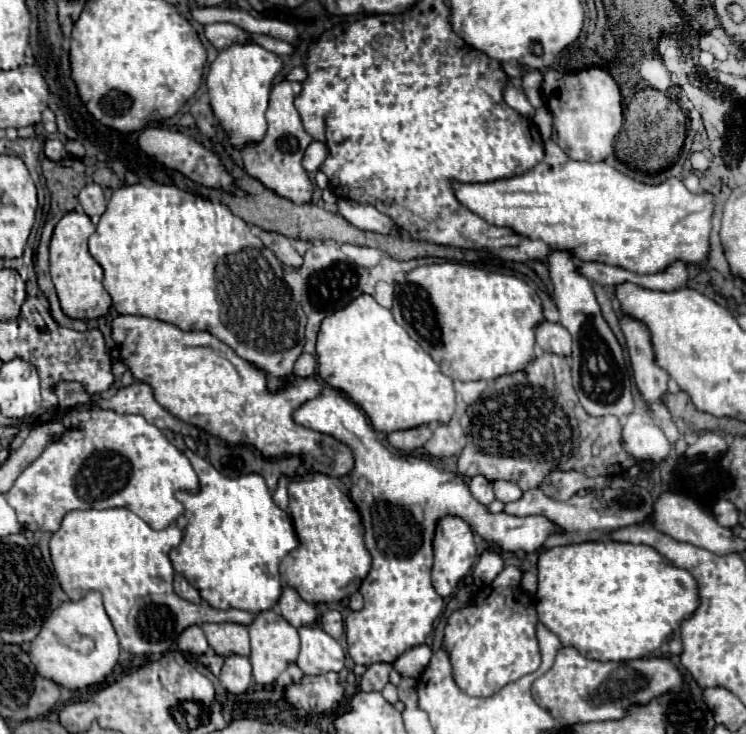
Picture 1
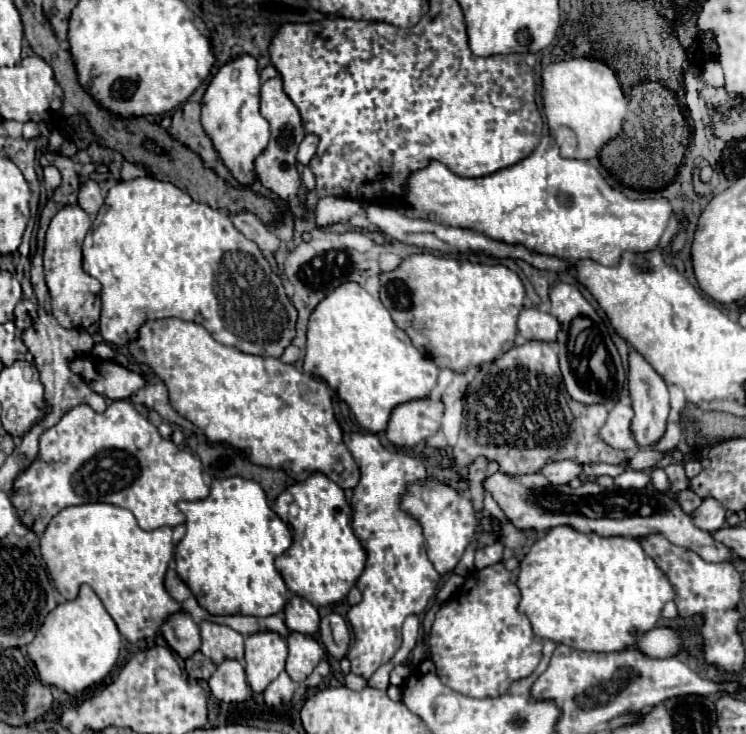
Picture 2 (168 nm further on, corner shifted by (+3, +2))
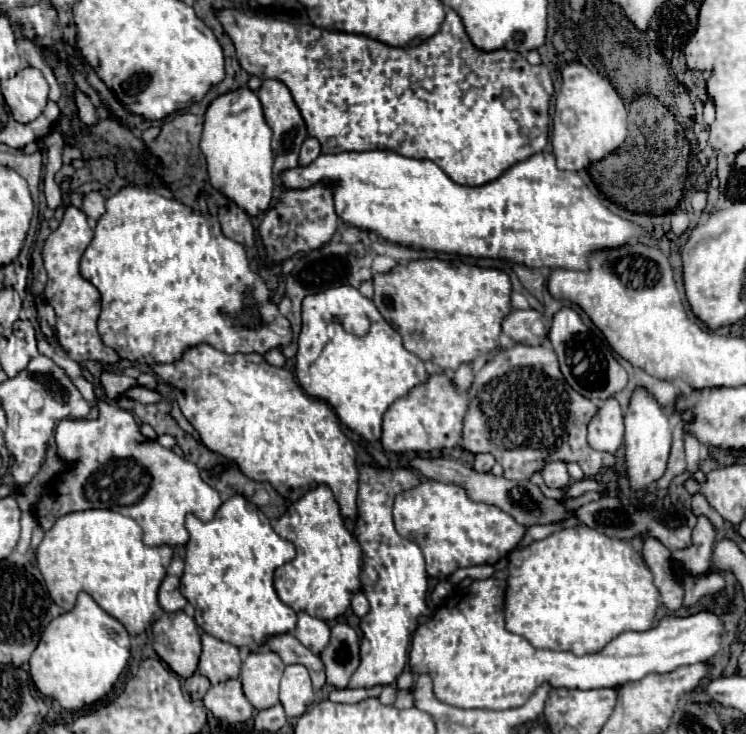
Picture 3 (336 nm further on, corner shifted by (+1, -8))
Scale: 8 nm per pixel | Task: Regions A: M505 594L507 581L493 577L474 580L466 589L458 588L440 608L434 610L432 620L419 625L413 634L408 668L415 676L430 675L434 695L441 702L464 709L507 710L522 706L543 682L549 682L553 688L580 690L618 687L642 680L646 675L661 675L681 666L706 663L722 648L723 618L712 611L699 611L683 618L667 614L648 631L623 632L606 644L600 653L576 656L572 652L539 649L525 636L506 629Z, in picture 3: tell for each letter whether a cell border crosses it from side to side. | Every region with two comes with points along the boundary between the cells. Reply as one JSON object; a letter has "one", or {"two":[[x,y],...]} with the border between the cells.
{"A":"one"}

